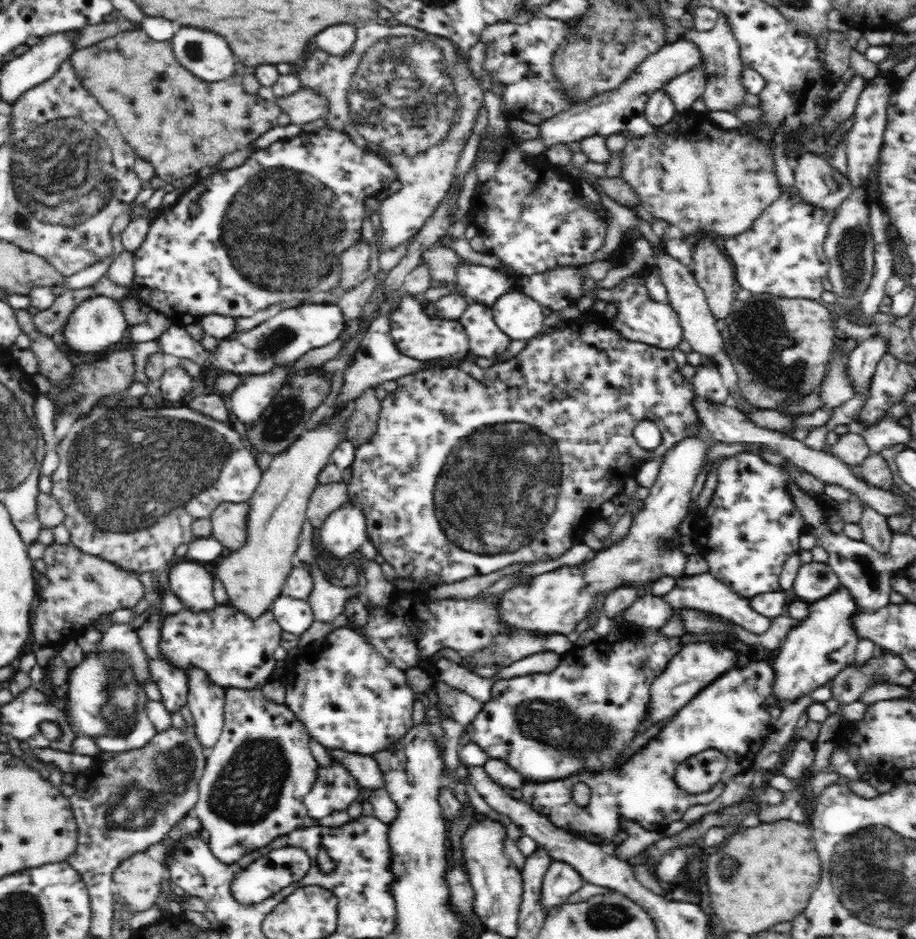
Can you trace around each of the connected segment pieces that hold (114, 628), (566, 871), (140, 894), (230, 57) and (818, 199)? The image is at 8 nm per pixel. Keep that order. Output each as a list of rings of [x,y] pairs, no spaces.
[[[128,623],[110,625],[108,630],[106,629],[102,633],[101,652],[89,652],[90,656],[86,660],[82,660],[80,664],[73,667],[67,680],[67,717],[69,723],[78,737],[106,738],[106,736],[112,736],[116,740],[116,744],[108,744],[108,748],[114,753],[142,748],[159,732],[142,707],[145,698],[142,684],[150,679],[148,665],[146,665],[146,653],[142,653],[142,649],[140,649],[136,629],[130,627]]]
[[[552,862],[542,880],[540,905],[544,913],[550,914],[567,902],[568,898],[579,891],[587,882],[570,865]]]
[[[145,848],[122,862],[113,872],[115,892],[128,904],[128,913],[150,910],[164,891],[164,880],[169,880],[169,872],[165,864],[152,860]]]
[[[180,28],[172,38],[172,48],[177,62],[206,82],[218,82],[234,74],[234,54],[228,42],[214,32]]]
[[[808,153],[793,166],[795,188],[809,205],[819,209],[838,208],[852,192],[853,186],[846,174],[836,172],[826,158]]]

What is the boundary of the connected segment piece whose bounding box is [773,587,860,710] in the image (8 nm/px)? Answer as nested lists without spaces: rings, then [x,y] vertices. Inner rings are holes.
[[[846,587],[809,605],[809,614],[801,623],[796,623],[778,649],[775,664],[774,696],[784,701],[782,710],[798,697],[810,695],[824,686],[846,666],[852,663],[859,637],[855,635],[854,616],[860,614]]]

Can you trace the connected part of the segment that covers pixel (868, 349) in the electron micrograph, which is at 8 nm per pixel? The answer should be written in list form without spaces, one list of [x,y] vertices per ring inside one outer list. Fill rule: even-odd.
[[[880,334],[859,342],[850,352],[848,358],[848,375],[852,379],[853,387],[862,392],[872,381],[876,373],[876,366],[881,358],[889,352],[888,340]]]

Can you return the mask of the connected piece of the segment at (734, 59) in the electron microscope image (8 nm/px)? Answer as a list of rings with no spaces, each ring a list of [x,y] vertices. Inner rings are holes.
[[[719,15],[713,29],[706,32],[696,32],[694,29],[686,30],[681,37],[687,41],[692,41],[698,47],[703,58],[702,61],[705,63],[704,71],[707,72],[707,85],[701,98],[706,105],[706,112],[716,112],[716,110],[730,112],[730,110],[742,106],[747,91],[740,83],[740,72],[746,69],[747,65],[743,63],[740,56],[739,41],[735,39],[727,17]]]

